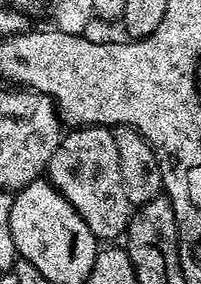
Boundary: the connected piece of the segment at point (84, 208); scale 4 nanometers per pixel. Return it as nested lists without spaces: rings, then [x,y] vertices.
[[[84,125],[65,132],[50,159],[46,177],[70,203],[70,207],[82,215],[97,242],[112,243],[115,237],[123,238],[127,234],[134,207],[126,199],[126,187],[122,187],[122,171],[118,171],[118,147],[114,144],[111,128]]]

